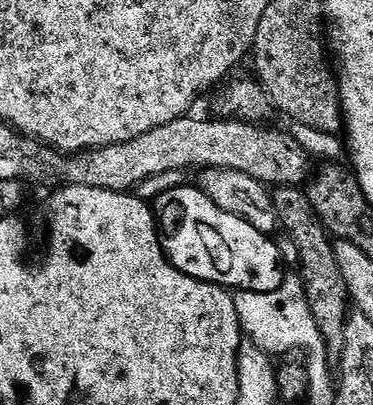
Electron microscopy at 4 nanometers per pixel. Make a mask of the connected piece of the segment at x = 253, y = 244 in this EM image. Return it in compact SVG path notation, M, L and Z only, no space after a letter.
M196 187L185 188L181 194L180 202L177 193L169 192L159 195L153 203L161 249L172 269L183 272L188 278L248 293L269 294L285 282L287 265L276 241L241 218L223 213Z

